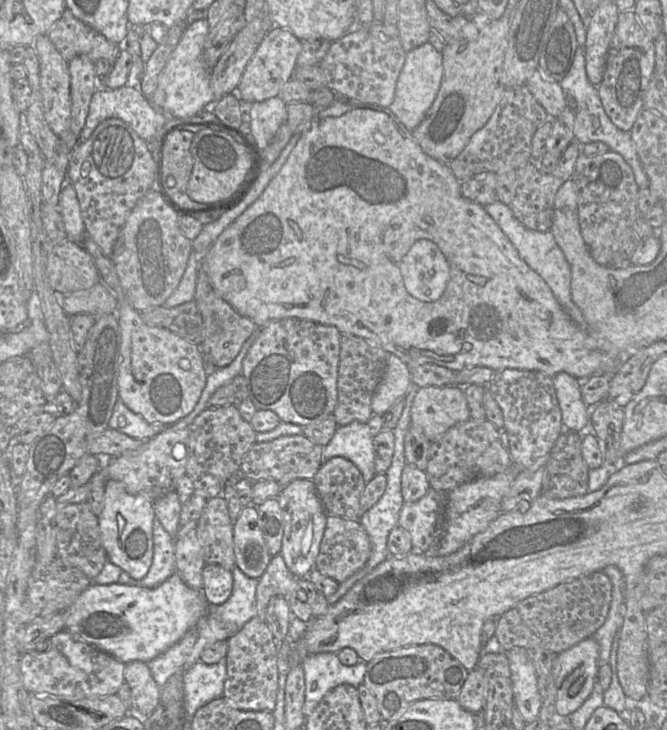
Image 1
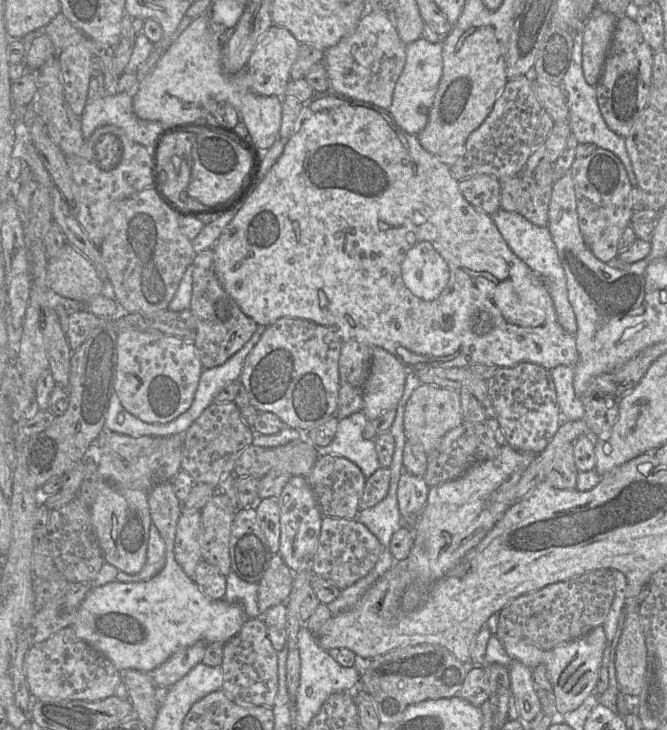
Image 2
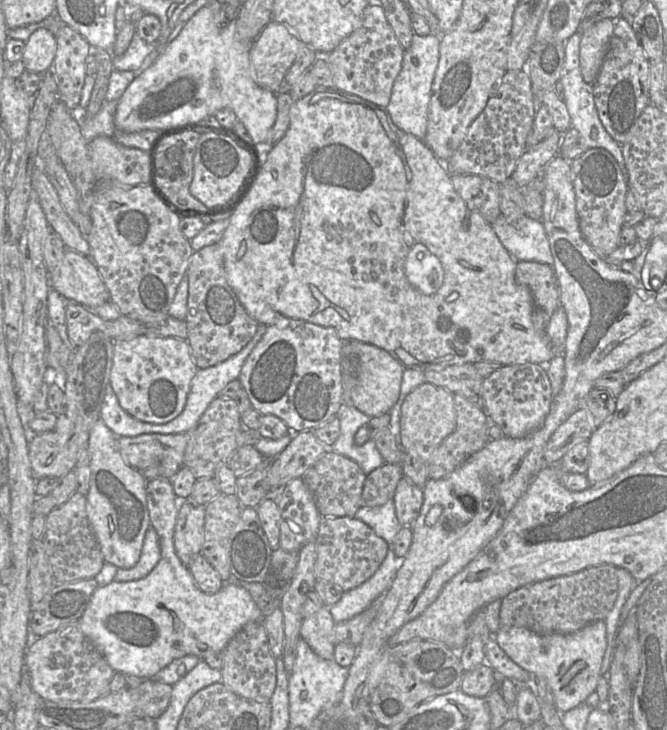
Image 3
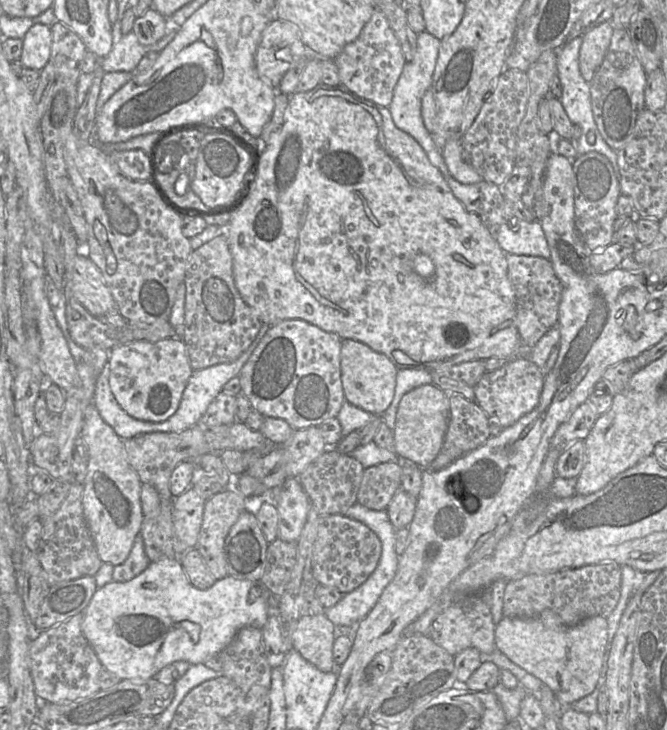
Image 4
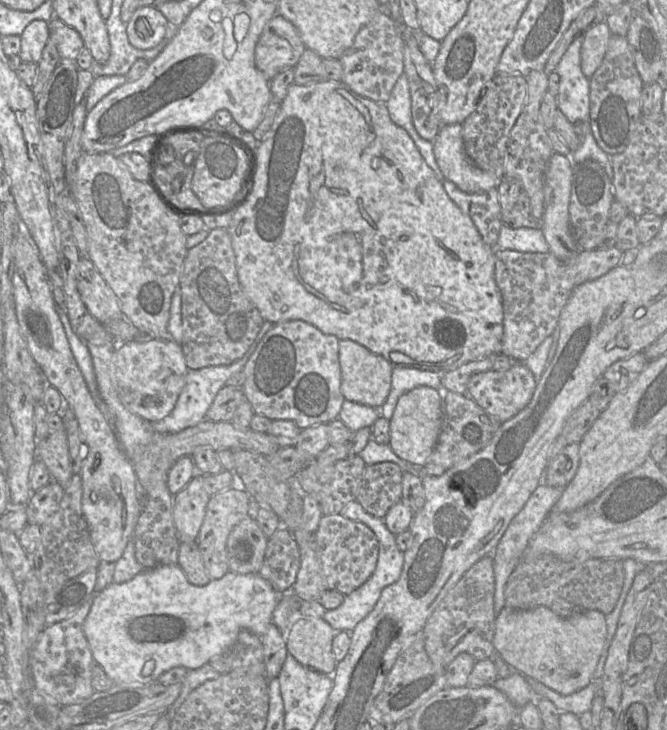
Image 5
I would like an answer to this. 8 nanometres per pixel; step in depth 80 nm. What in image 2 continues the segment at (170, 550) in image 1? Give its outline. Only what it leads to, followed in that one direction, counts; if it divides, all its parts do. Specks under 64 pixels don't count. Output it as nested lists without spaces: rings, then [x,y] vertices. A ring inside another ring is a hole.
[[[151,523],[147,557],[144,567],[136,574],[128,574],[123,571],[118,571],[116,581],[123,583],[148,581],[163,569],[165,562],[166,549],[164,540],[157,527]]]

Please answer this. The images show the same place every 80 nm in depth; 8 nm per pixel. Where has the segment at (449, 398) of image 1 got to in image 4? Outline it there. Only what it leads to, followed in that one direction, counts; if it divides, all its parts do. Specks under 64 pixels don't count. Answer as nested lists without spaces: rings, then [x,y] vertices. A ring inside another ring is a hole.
[[[434,384],[407,392],[400,400],[393,429],[394,452],[404,462],[428,468],[442,448],[450,415],[449,393]]]

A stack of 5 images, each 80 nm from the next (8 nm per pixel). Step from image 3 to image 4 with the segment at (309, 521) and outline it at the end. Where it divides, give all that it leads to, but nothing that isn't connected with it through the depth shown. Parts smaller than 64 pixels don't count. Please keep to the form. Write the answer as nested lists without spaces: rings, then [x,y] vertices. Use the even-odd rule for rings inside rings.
[[[288,478],[276,491],[273,503],[279,514],[278,538],[296,543],[311,508],[311,502],[298,478]]]

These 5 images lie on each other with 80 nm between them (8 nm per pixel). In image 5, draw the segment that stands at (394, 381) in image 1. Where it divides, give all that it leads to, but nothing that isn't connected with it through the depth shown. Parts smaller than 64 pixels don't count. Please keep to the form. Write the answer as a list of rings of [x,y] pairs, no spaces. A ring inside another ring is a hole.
[[[351,339],[339,341],[339,364],[341,368],[341,391],[346,400],[377,409],[386,401],[390,388],[393,367],[381,355],[369,351]]]

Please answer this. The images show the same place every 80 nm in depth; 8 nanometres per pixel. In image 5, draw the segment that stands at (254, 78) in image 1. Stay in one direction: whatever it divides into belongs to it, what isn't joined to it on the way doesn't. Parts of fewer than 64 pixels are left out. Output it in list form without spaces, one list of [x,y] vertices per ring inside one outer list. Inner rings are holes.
[[[277,13],[265,25],[256,45],[255,64],[271,81],[279,73],[295,68],[305,49],[296,27]]]

